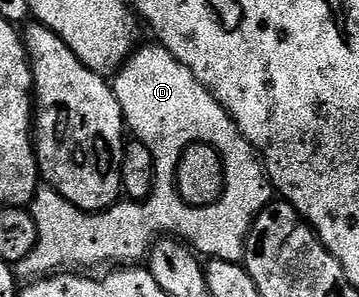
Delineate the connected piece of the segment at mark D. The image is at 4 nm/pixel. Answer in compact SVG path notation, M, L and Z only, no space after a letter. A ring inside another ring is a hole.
M153 45L154 47L139 46L134 54L118 68L116 74L112 79L112 86L114 88L114 96L118 99L118 104L122 106L122 117L125 126L128 128L129 134L135 139L140 139L144 145L148 145L148 149L152 149L152 157L154 158L154 188L148 198L141 201L119 201L112 207L106 208L105 211L82 211L76 205L72 205L67 199L61 195L59 191L54 190L53 187L46 185L41 188L34 196L34 202L29 204L28 210L34 216L36 221L36 233L38 240L36 241L36 249L32 249L32 253L28 253L28 257L24 261L16 264L16 271L19 276L22 275L26 281L33 280L35 277L45 277L55 273L65 272L67 269L90 269L86 267L102 267L105 263L114 263L110 265L138 265L149 256L151 247L154 246L159 237L173 237L187 245L189 245L199 256L206 259L219 259L220 261L232 261L233 263L242 263L246 254L246 238L250 232L250 226L254 224L260 212L262 212L267 205L272 201L272 188L270 186L270 177L266 173L263 160L260 158L254 146L244 138L240 133L240 129L234 123L234 118L223 109L219 103L214 99L213 93L204 85L200 85L200 81L196 81L196 77L192 72L186 68L183 63L176 61L176 57L172 57L172 53L168 53L165 47L161 45ZM189 143L207 143L210 147L215 147L220 153L222 164L226 170L226 187L222 191L222 196L212 205L207 207L190 207L178 195L178 186L174 184L174 174L178 168L178 162L182 156L183 149Z

